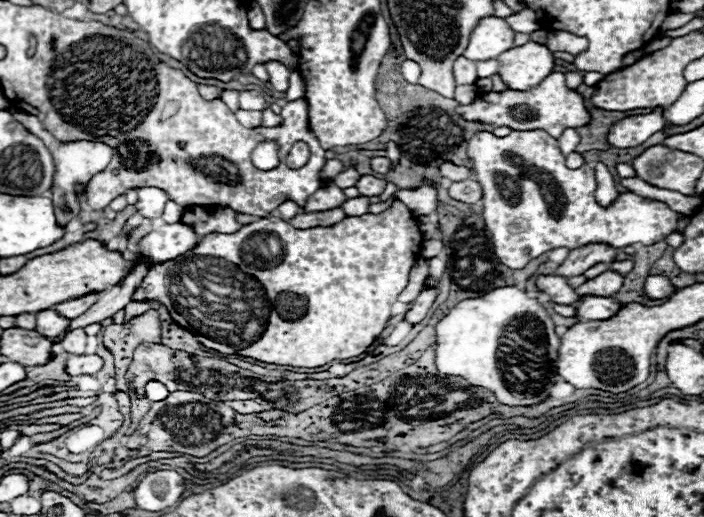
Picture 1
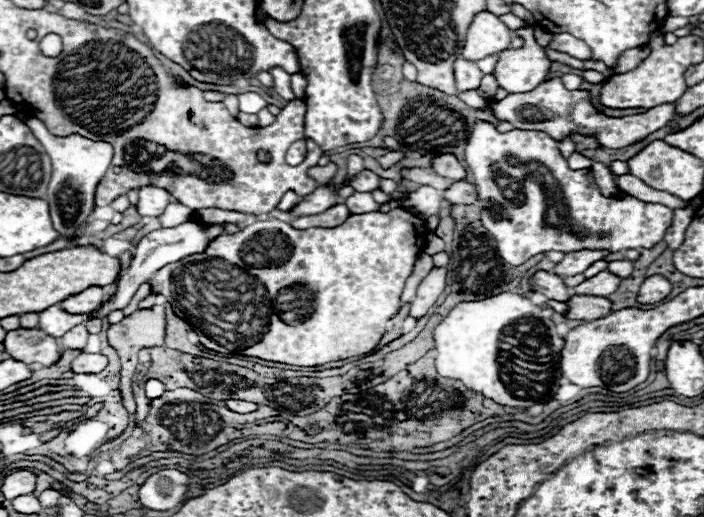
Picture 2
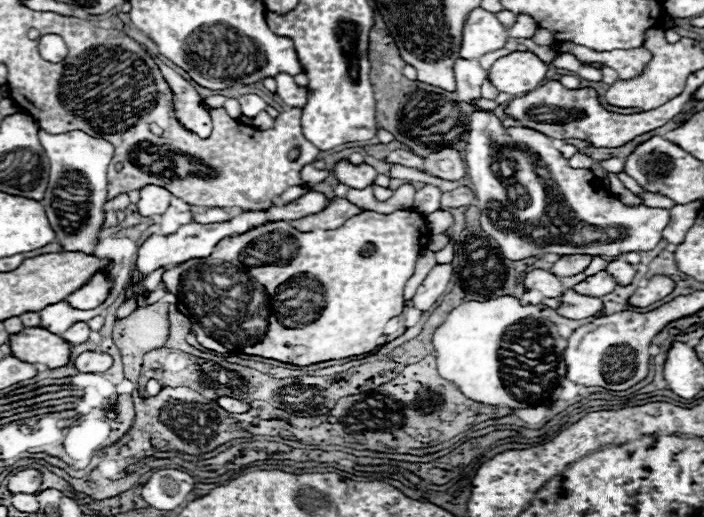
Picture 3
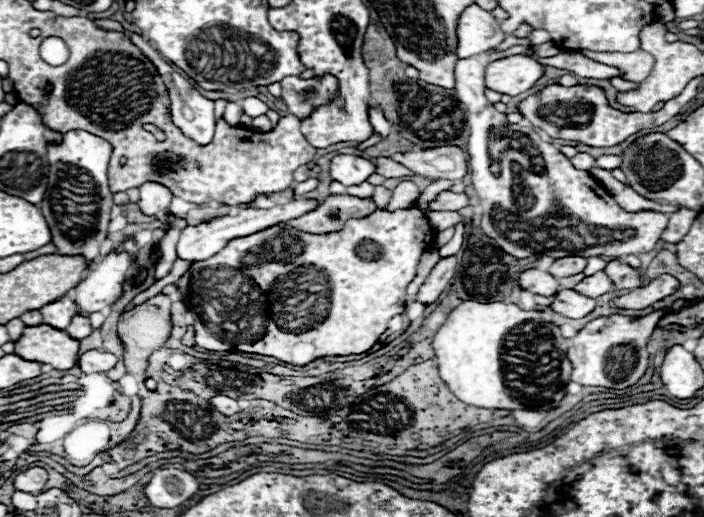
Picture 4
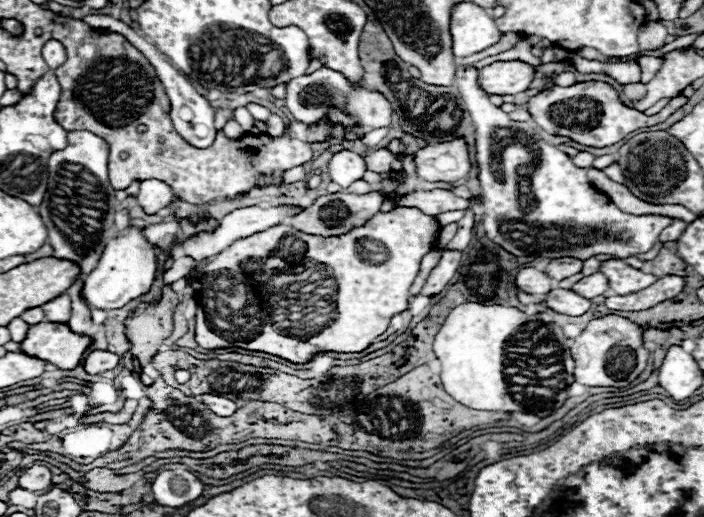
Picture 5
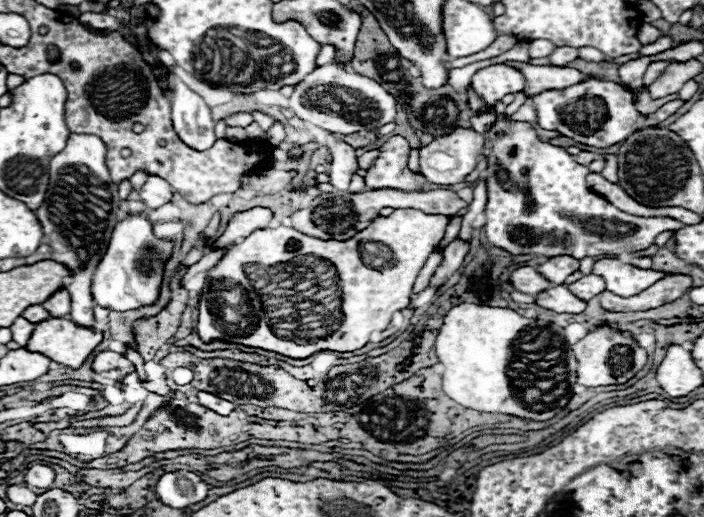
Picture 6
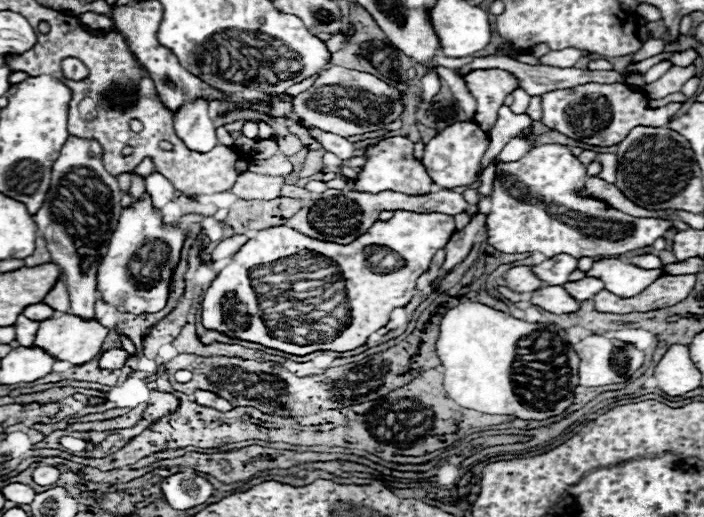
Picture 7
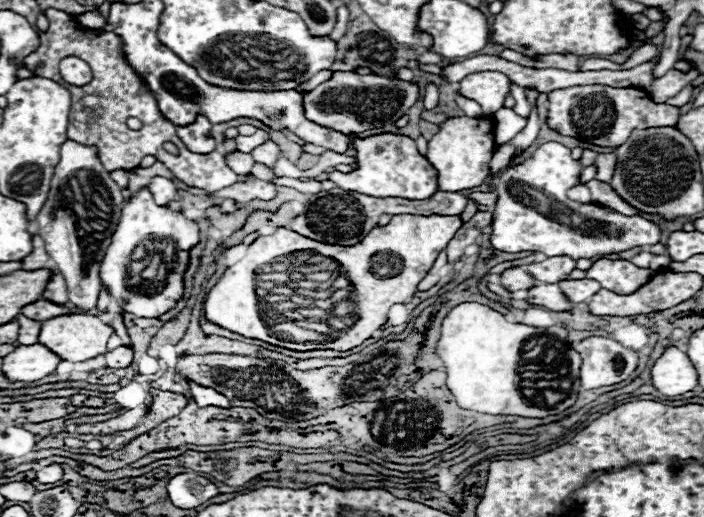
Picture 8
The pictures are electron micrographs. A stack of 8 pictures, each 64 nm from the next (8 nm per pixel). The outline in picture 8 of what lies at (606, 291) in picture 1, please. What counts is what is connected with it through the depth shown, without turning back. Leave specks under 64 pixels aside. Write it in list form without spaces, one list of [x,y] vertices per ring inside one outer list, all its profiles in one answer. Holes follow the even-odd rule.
[[[582,278],[582,280],[564,280],[558,286],[568,296],[568,300],[572,300],[574,304],[588,302],[602,288],[600,282],[588,280],[588,278]]]

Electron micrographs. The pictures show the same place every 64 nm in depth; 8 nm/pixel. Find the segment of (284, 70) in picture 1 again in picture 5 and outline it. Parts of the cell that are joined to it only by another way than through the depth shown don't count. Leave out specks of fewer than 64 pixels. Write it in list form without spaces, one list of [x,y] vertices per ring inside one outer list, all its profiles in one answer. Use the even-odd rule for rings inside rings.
[[[320,68],[310,76],[302,76],[302,78],[294,78],[292,82],[286,82],[284,102],[290,114],[304,124],[314,124],[316,120],[320,120],[320,116],[330,114],[332,122],[342,122],[344,126],[360,124],[368,130],[374,130],[388,126],[392,120],[392,108],[388,100],[380,98],[378,92],[366,90],[364,86],[352,88],[348,80],[340,76],[340,72],[332,72],[330,68]]]

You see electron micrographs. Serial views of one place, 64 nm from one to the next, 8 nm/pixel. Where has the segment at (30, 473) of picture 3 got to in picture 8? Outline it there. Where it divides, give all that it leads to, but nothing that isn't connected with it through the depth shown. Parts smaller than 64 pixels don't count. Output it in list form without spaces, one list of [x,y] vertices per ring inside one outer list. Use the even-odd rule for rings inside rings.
[[[52,464],[52,466],[46,466],[46,468],[38,470],[36,472],[36,480],[40,484],[54,484],[54,482],[58,482],[62,478],[62,474],[64,474],[62,466],[60,464]]]

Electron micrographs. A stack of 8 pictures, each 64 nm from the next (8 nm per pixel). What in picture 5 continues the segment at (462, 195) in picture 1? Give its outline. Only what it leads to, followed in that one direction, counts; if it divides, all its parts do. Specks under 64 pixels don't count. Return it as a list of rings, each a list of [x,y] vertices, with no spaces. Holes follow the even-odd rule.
[[[420,190],[420,192],[412,192],[408,194],[400,206],[414,206],[418,210],[422,210],[424,214],[436,216],[442,212],[452,212],[452,210],[466,210],[470,206],[470,202],[466,198],[456,196],[450,190]]]

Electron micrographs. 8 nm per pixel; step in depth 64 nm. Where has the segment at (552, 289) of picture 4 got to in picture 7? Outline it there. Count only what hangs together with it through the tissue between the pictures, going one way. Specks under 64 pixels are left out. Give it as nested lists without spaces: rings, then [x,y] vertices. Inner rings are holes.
[[[516,266],[506,272],[506,286],[514,292],[534,292],[542,288],[542,280],[528,268],[528,266]]]

